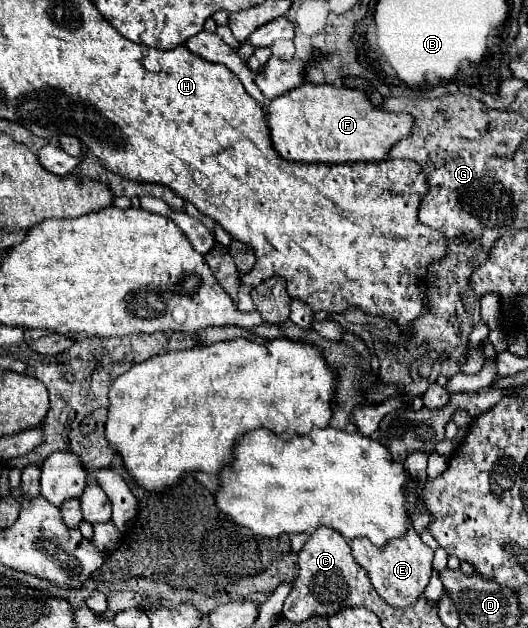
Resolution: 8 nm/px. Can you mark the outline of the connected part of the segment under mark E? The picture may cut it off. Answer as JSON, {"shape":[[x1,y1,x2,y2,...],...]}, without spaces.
{"shape":[[412,524,408,525,407,535,403,539,395,539,387,547,375,547,367,539,353,539,351,543,353,549,353,559,357,565,361,565,375,591,391,605,391,607,407,607,413,605,425,591,431,575,433,575,433,549,427,547,421,539,421,534,417,532]]}

